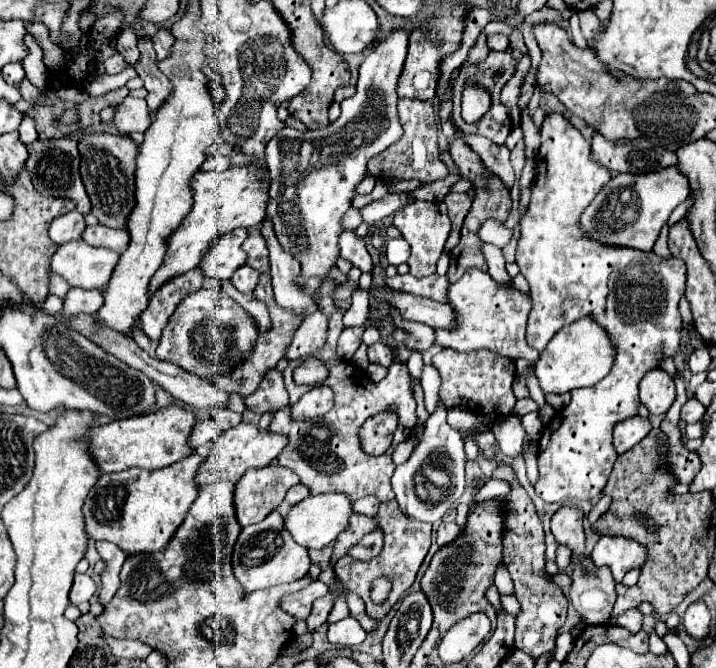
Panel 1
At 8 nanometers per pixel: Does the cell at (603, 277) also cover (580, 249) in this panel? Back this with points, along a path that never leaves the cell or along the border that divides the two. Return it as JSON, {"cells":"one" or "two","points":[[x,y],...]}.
{"cells":"one","points":[[595,260]]}

